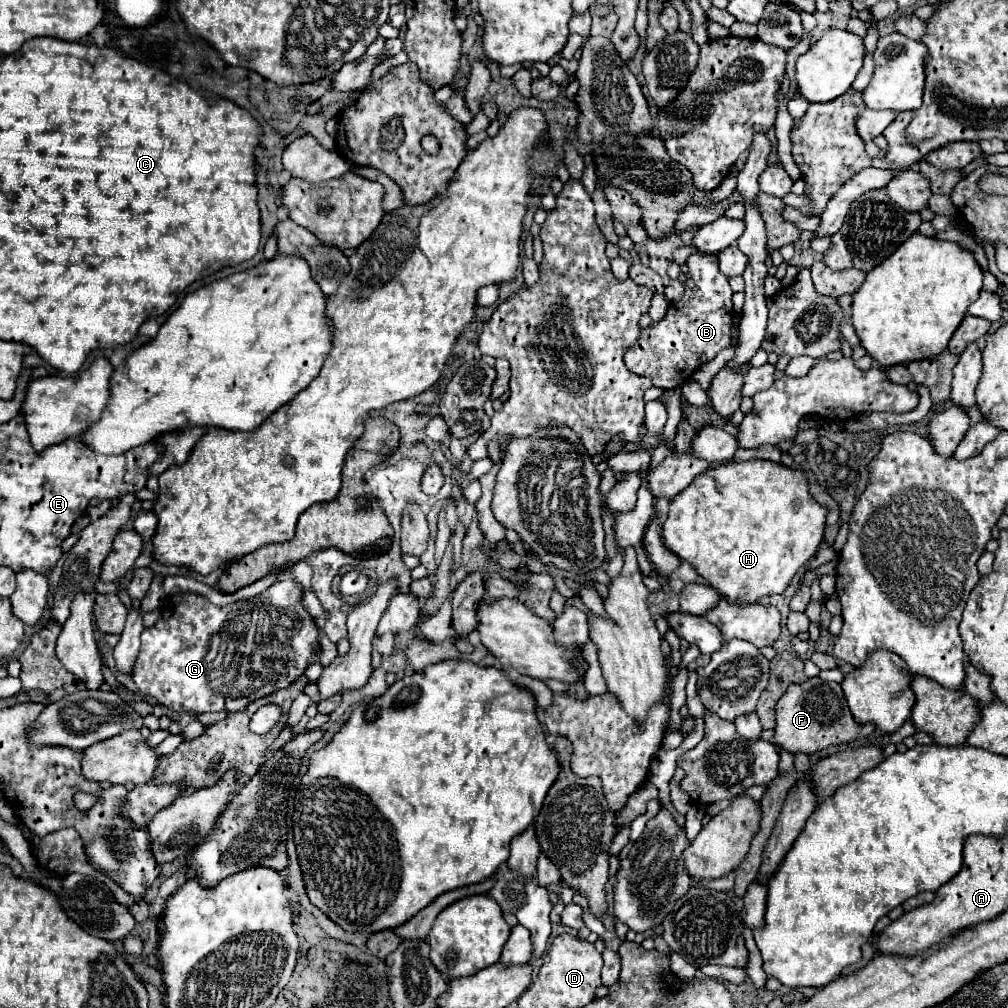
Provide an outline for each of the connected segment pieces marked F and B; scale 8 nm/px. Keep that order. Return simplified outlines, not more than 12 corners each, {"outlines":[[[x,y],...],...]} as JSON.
{"outlines":[[[791,684],[775,708],[777,748],[815,754],[871,734],[841,684]],[[711,256],[625,352],[664,390],[733,342],[727,276]]]}

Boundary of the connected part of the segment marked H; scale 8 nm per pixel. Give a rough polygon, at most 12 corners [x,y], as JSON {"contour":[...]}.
{"contour":[[709,466],[663,542],[729,602],[781,594],[829,508],[799,468]]}

